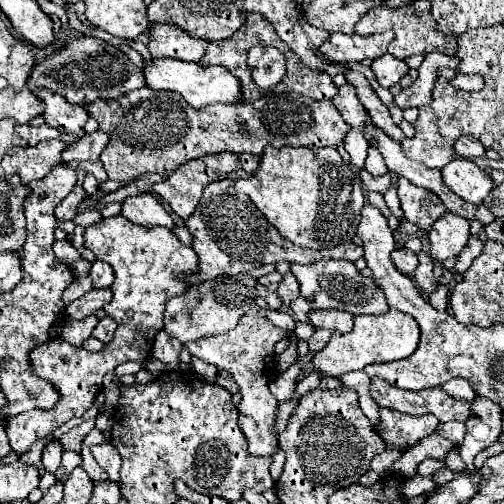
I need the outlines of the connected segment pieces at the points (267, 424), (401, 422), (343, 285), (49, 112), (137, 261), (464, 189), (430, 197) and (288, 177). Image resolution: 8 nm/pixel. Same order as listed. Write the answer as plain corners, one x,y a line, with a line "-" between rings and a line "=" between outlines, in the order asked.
244,315
240,317
238,325
224,333
224,335
212,335
212,337
202,337
198,341
188,343
188,351
214,365
218,371
230,371
234,381
238,383
242,401
238,405
238,423
244,429
244,435
248,437
248,451
250,455
274,455
278,449
278,437
272,431
272,425
276,421
276,413
278,413
278,399
270,393
268,389
268,381
270,377
276,373
276,353
274,353
274,345
284,339
290,337
290,331
284,331
276,325
272,325
266,317
260,315
=
380,409
380,419
386,429
390,429
390,443
398,449
408,449
416,445
422,437
430,435
440,423
434,415
406,415
394,409
=
324,259
318,263
310,263
310,265
292,263
290,271
300,281
300,299
296,299
292,303
292,311
294,311
296,321
308,323
308,317
306,317
308,311
326,309
326,307
344,309
352,315
380,315
380,313
388,313
388,309
390,309
388,301
384,299
382,289
376,287
376,291
374,291
374,281
362,277
362,273
354,267
352,261
=
40,89
36,95
46,103
44,119
50,127
58,127
64,133
72,133
76,137
84,135
84,125
88,121
88,113
82,105
70,105
62,95
52,95
52,91
=
122,215
102,219
86,227
84,247
88,247
96,259
112,265
116,273
116,285
112,285
112,301
104,307
106,315
112,317
118,327
114,339
100,351
90,353
82,347
72,347
62,339
48,341
46,345
38,345
30,351
30,367
36,377
46,379
60,393
60,401
52,409
34,409
26,413
18,413
8,419
8,439
10,447
24,455
38,439
46,439
56,427
70,421
72,417
82,417
96,395
102,391
102,379
108,371
112,371
120,363
136,361
146,363
152,355
152,341
156,333
164,327
164,305
168,299
184,295
190,285
184,277
194,275
198,271
198,257
192,247
180,243
180,239
164,227
144,229
134,225
=
454,159
442,169
442,177
450,189
456,189
456,195
474,205
480,205
494,189
490,175
468,159
=
400,177
398,197
400,197
400,207
404,217
414,225
418,225
420,231
430,231
432,223
442,213
446,213
444,205
440,205
440,199
432,191
420,189
410,181
404,181
402,177
=
282,147
282,149
266,149
262,155
262,163
254,175
248,179
236,181
236,191
246,193
252,203
262,211
262,215
268,219
272,227
278,229
278,233
298,245
308,249
330,249
340,243
352,241
356,235
356,227
360,223
360,211
366,203
364,191
360,185
358,175
346,165
338,153
336,147
322,147
322,149
306,149
306,147

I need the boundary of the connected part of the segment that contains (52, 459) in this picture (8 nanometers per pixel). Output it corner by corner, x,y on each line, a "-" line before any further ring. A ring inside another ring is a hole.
58,441
48,443
42,449
42,465
44,465
44,471
54,473
58,469
58,465
60,465
60,455
62,455
62,445

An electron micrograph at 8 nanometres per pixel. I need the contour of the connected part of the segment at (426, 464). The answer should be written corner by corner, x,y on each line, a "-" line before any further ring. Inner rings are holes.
428,457
428,459
424,459
424,461
418,465
418,475
430,477
432,473
438,473
438,471
442,471
442,469
446,469
446,461
444,461
444,459
432,459
432,457

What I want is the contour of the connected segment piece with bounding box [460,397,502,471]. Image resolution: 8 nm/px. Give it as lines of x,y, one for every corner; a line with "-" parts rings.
476,397
472,403
472,417
466,421
466,437
460,445
460,455
466,461
467,471
474,471
474,457
498,441
502,435
502,409
486,399

